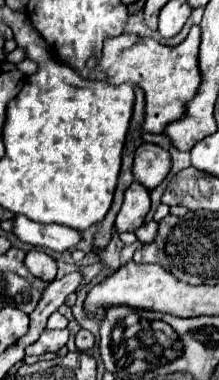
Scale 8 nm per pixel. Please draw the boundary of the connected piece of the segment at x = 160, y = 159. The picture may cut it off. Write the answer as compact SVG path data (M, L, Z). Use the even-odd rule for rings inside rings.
M142 144L134 152L134 180L146 186L148 190L154 190L170 172L172 168L172 158L170 152L164 150L158 144Z

